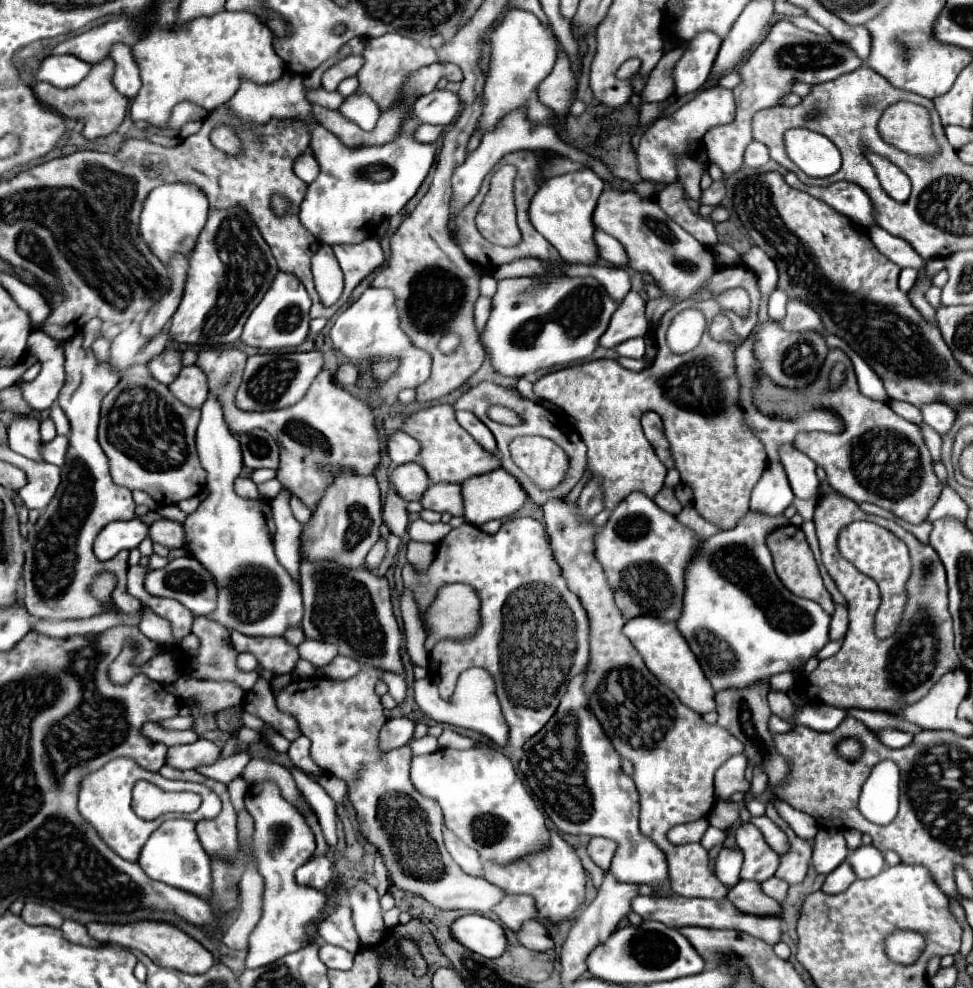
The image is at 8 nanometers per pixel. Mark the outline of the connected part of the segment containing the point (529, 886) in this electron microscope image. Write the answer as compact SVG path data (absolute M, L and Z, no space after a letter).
M551 832L551 848L547 852L541 852L541 856L527 856L527 860L519 860L515 864L509 866L497 866L497 864L485 864L483 870L483 878L491 884L495 884L497 888L501 888L507 894L529 894L535 898L535 908L539 912L539 916L543 920L547 920L549 924L559 924L569 920L585 902L585 870L573 850L573 846L569 846L557 832Z

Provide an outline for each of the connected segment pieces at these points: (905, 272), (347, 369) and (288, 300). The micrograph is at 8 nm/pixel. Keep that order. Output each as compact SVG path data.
M903 268L901 276L899 276L899 288L903 292L909 292L913 288L915 280L917 280L917 270L915 268Z
M347 362L347 364L341 364L339 366L339 372L337 372L337 382L341 382L341 384L353 384L355 380L357 380L357 376L359 376L359 370L357 370L357 366L355 364L351 364L351 362Z
M277 272L277 278L273 280L271 288L263 296L255 312L251 312L245 324L245 334L259 334L259 336L251 336L249 344L265 346L267 350L275 350L283 346L299 346L309 334L309 322L311 322L309 308L311 308L311 298L303 288L301 280L289 272Z

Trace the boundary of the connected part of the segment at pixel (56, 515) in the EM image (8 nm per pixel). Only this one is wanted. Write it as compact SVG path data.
M77 332L71 340L67 340L63 350L65 350L67 378L65 378L65 386L59 392L59 406L63 408L63 412L67 414L67 418L71 422L69 450L67 450L67 458L65 458L65 466L63 466L61 484L57 488L57 494L49 502L45 512L39 516L39 520L35 522L33 532L27 536L29 544L27 544L25 566L23 566L23 580L25 580L23 602L25 602L25 608L29 610L29 614L35 616L35 618L71 620L71 618L97 616L97 614L101 614L101 604L93 596L89 596L87 588L89 588L91 580L99 572L109 570L109 572L113 572L117 576L117 586L115 586L115 590L111 594L113 604L125 614L137 614L141 610L141 602L127 592L127 558L129 558L129 550L119 552L117 556L113 556L107 562L97 560L95 554L93 554L93 540L95 540L95 536L99 534L99 530L105 524L109 524L113 520L131 520L131 518L135 518L135 502L131 498L131 490L123 488L123 486L117 486L111 480L111 474L109 474L109 468L107 468L107 458L103 456L103 450L99 448L99 442L97 442L97 424L99 424L101 400L119 382L119 372L115 370L115 366L111 366L109 360L99 362L91 348L83 348L83 332Z

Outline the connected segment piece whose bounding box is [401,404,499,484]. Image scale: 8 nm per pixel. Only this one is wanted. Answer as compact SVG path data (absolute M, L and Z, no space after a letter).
M435 404L429 408L417 410L401 424L401 432L405 432L407 436L415 438L421 444L421 452L419 452L421 468L427 472L431 482L461 484L471 476L485 474L499 468L499 456L491 456L487 450L475 444L475 440L455 420L455 410L451 404Z

